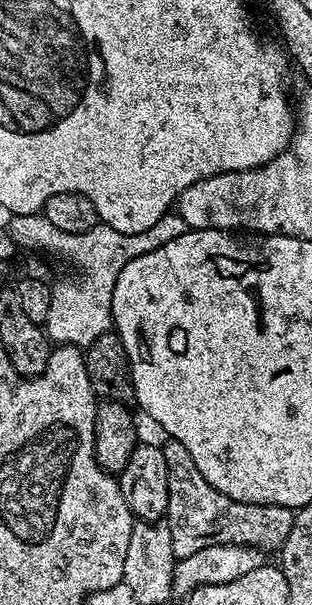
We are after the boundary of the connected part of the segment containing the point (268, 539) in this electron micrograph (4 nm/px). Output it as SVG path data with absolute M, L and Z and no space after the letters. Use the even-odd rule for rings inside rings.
M171 439L165 442L162 448L166 455L166 475L168 476L166 524L170 531L170 543L174 547L174 555L177 559L194 555L202 551L202 547L211 545L245 545L261 551L269 551L268 549L276 551L286 543L294 527L296 518L294 510L281 505L242 503L230 499L230 495L222 495L222 491L206 483L202 471L194 467L194 459L190 459L190 451L186 451L182 443Z

